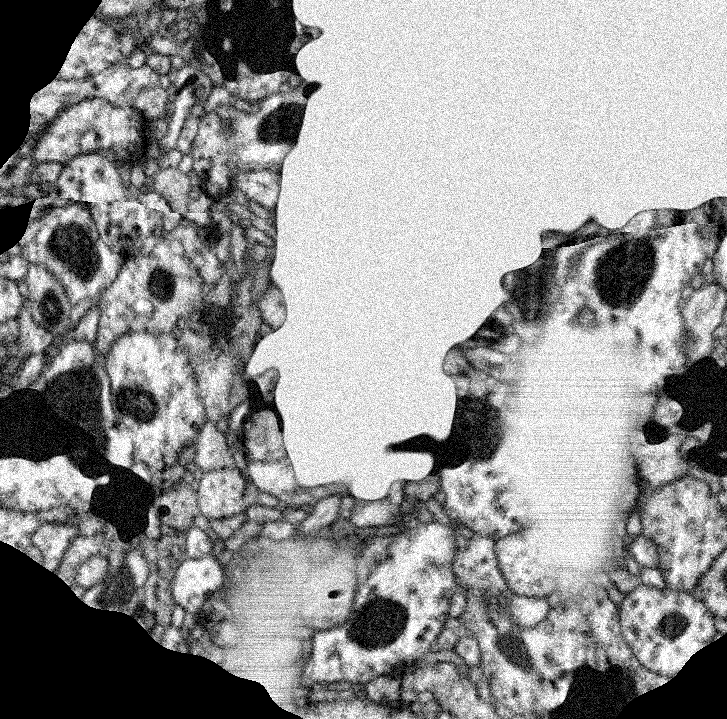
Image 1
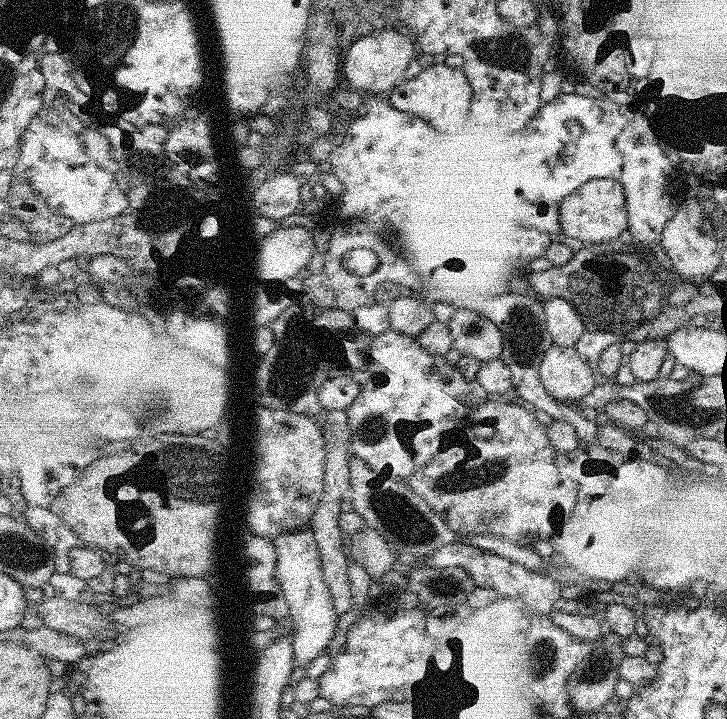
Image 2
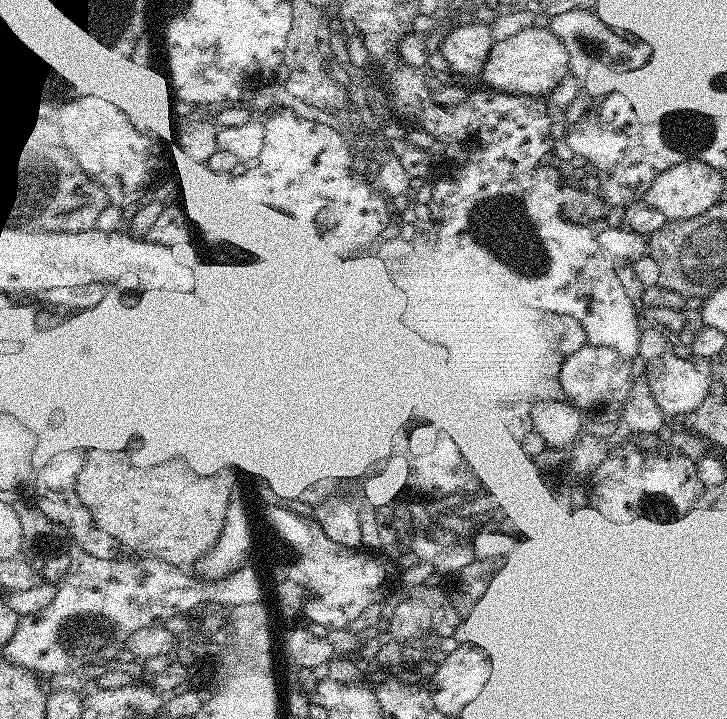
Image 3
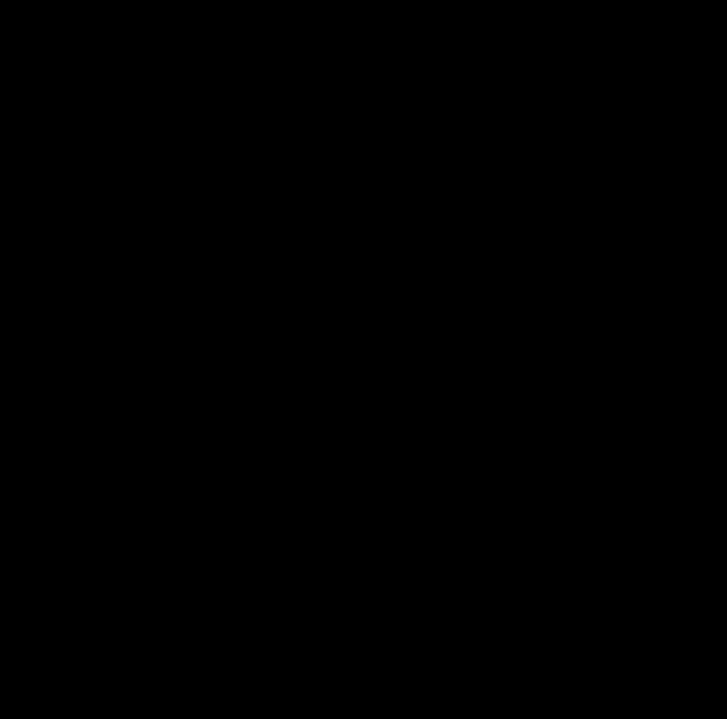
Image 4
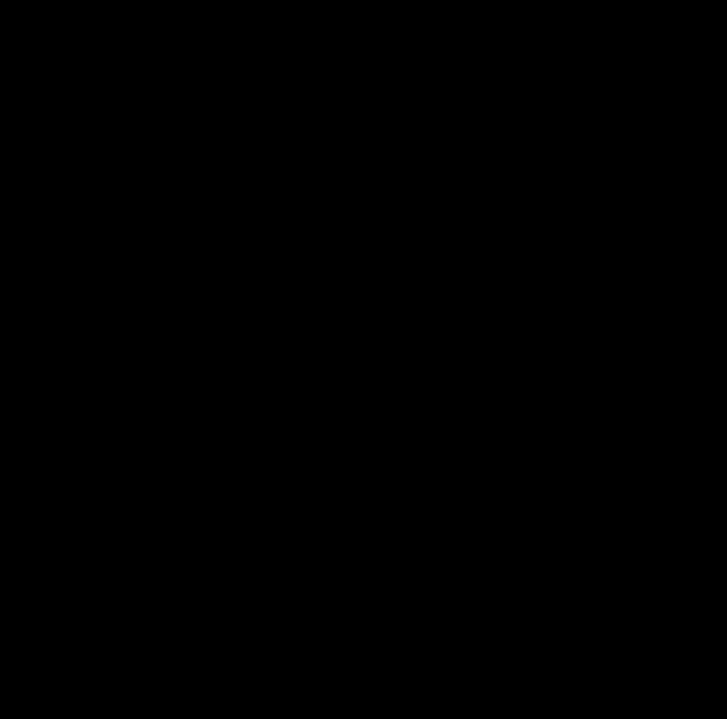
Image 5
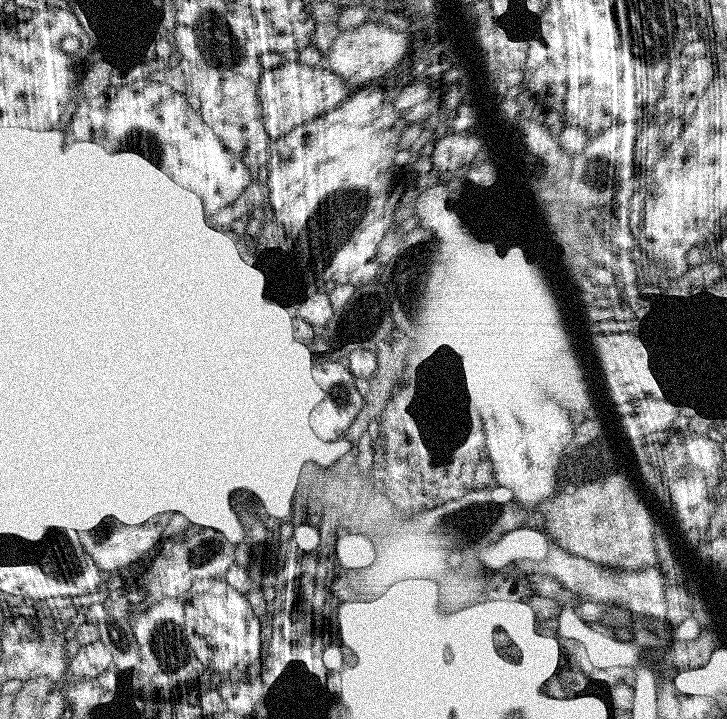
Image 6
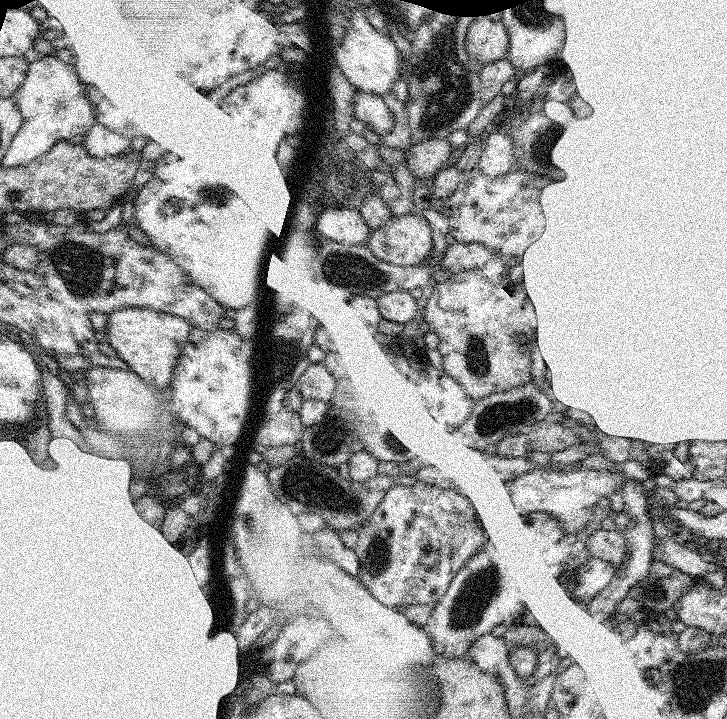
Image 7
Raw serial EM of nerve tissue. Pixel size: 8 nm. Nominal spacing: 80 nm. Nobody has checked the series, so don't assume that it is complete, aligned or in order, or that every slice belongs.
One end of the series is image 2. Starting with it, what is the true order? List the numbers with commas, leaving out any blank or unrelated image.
2, 7, 6, 1, 3

